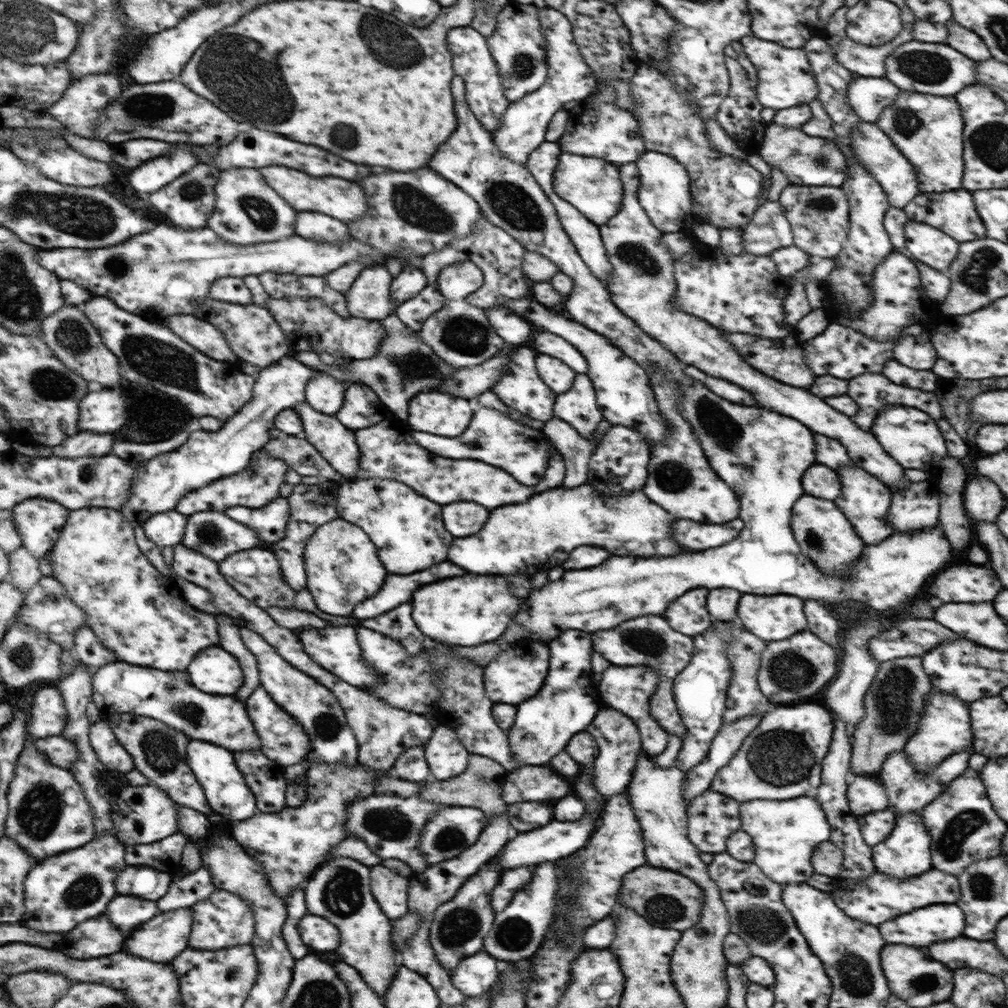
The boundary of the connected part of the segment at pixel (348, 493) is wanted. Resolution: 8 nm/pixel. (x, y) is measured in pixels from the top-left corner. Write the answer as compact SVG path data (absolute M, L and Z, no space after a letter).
M355 479L342 481L338 489L338 516L359 526L376 545L378 556L384 567L392 574L410 574L432 564L446 560L448 546L452 542L452 534L442 524L442 506L430 502L424 496L418 496L413 488L406 484L390 479Z

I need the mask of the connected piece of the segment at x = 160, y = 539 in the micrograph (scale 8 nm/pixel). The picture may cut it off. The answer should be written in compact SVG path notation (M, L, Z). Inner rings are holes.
M168 510L150 515L142 525L146 536L160 548L181 544L188 517L181 512Z

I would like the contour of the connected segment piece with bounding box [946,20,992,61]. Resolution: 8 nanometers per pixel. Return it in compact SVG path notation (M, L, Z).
M948 20L946 26L948 26L948 40L946 40L946 44L954 48L954 50L965 54L975 61L990 60L992 58L988 45L984 43L978 34L954 24L952 20Z

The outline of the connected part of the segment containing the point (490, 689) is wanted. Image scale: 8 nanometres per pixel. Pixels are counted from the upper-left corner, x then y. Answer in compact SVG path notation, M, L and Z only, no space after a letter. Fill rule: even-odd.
M528 642L524 654L498 655L483 669L483 682L488 698L495 704L517 705L534 696L544 685L550 667L550 648L546 643Z

